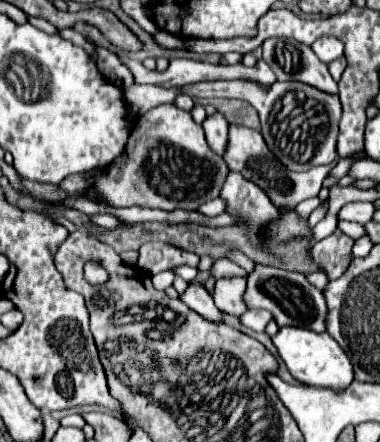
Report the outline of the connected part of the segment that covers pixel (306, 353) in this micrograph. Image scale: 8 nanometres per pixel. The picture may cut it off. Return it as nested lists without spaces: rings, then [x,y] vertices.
[[[281,326],[279,332],[271,338],[279,356],[283,358],[287,370],[295,380],[307,386],[323,386],[333,390],[343,390],[353,380],[353,366],[347,358],[347,354],[341,350],[341,346],[327,334],[327,332],[311,332],[307,328],[295,328],[295,326]]]

